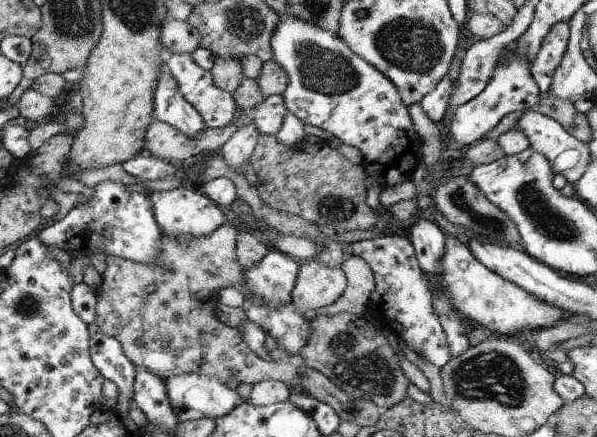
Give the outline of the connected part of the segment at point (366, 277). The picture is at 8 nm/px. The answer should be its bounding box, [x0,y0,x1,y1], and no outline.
[314,256,374,316]

